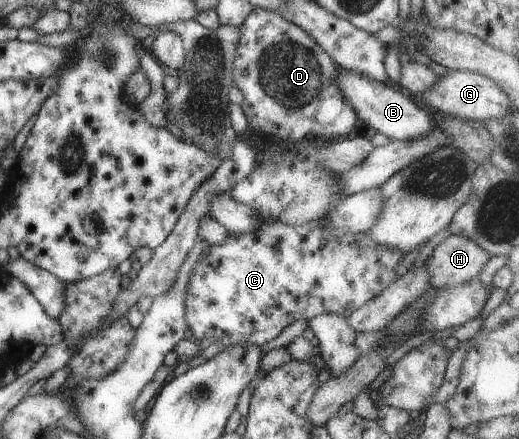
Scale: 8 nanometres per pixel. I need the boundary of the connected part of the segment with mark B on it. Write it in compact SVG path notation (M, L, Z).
M338 66L335 84L343 96L350 102L358 119L370 127L371 132L380 132L392 140L411 140L422 137L436 127L430 120L429 111L416 105L410 96L396 85L374 81L367 75Z

